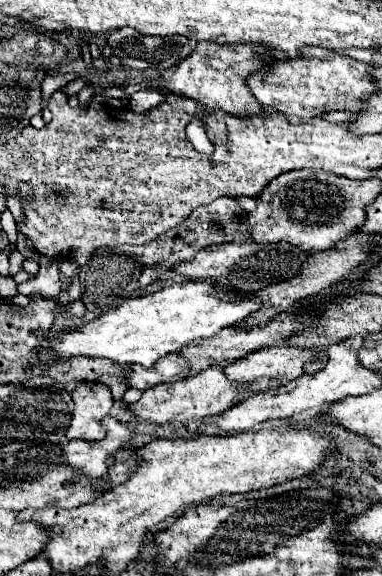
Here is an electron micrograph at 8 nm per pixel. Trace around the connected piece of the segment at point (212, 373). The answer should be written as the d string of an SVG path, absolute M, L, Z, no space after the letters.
M219 365L203 371L199 377L187 377L183 381L175 383L161 383L151 389L147 389L137 403L129 405L129 411L133 413L133 421L147 421L155 425L173 423L173 421L187 421L187 419L201 419L207 415L219 415L233 407L235 403L243 401L247 395L243 387L233 389L233 385L223 377L223 371Z

